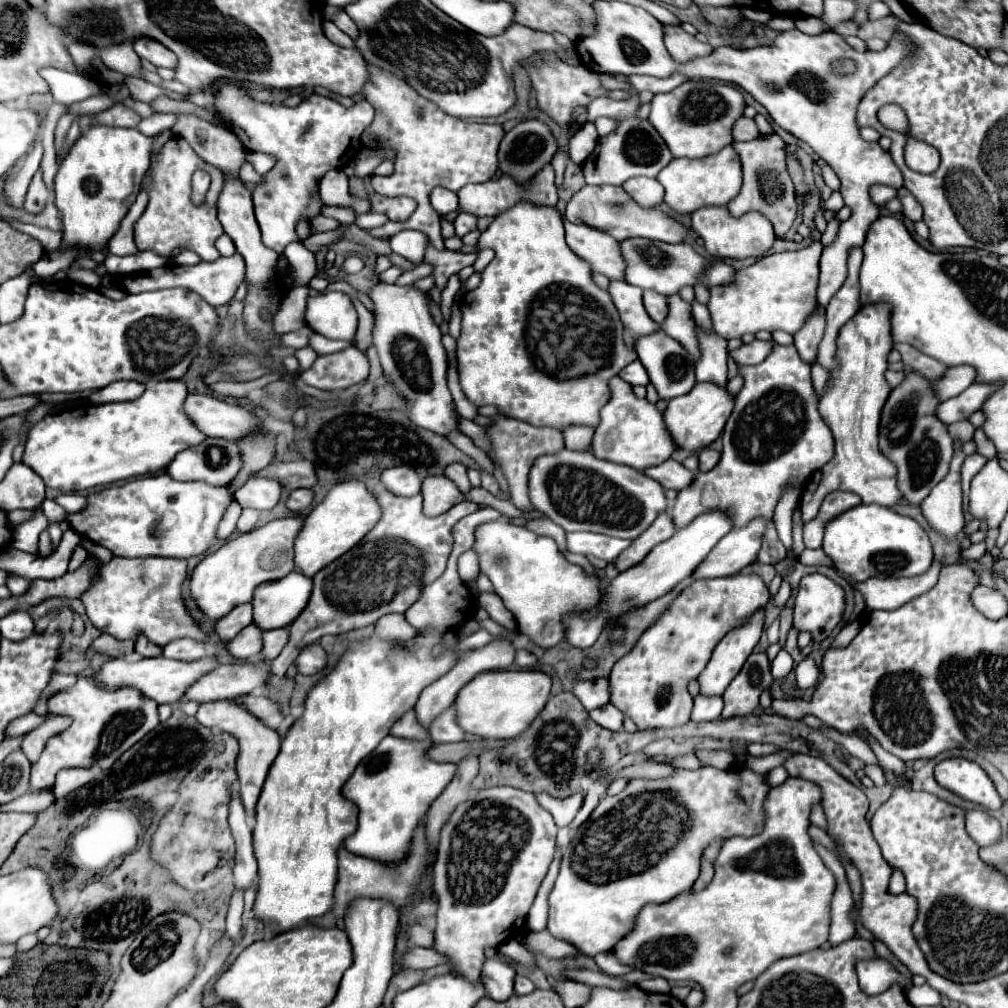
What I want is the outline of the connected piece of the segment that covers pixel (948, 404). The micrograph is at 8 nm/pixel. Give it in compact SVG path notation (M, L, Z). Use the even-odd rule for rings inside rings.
M970 384L956 398L940 402L938 408L936 408L936 418L940 418L944 424L966 420L972 412L976 412L976 410L982 408L982 402L984 402L984 398L990 396L990 390L994 390L994 386Z

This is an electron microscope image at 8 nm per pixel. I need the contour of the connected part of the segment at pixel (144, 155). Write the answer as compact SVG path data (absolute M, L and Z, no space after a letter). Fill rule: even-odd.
M96 126L86 130L70 148L70 154L60 162L58 174L54 178L54 194L56 194L56 208L62 214L62 244L60 250L76 248L84 254L94 254L102 250L114 232L120 226L120 220L126 216L128 208L136 200L140 191L142 179L150 166L150 154L154 148L154 138L158 136L144 136L134 128L108 128Z

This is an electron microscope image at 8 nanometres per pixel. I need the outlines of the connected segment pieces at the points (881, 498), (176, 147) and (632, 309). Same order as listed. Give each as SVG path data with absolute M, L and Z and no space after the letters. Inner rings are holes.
M886 304L862 306L852 320L848 320L836 338L836 368L830 370L824 394L820 398L820 414L834 434L834 458L816 470L804 484L800 498L802 520L810 522L826 494L834 490L854 492L864 504L894 506L902 494L896 488L896 470L890 460L878 450L878 428L882 408L892 392L884 372L888 368L886 356L892 350L890 310Z
M170 138L160 154L156 156L154 164L150 166L150 200L144 210L144 214L138 218L134 224L134 240L138 250L152 250L158 256L164 258L176 258L182 250L192 250L196 252L202 260L214 260L218 258L218 250L214 248L214 240L224 234L222 224L218 220L218 196L222 192L224 176L222 170L216 166L210 166L204 162L186 140L182 138ZM196 170L206 170L212 178L212 184L206 192L204 204L194 204L192 202L192 174Z
M610 282L608 288L614 306L620 312L622 324L636 336L650 336L660 330L660 326L646 314L642 304L642 290L630 286L628 282Z

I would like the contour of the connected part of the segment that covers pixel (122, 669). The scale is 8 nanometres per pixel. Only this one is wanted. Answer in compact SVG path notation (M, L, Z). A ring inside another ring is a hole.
M164 656L158 658L142 658L136 662L128 662L124 658L110 658L108 662L102 664L102 668L92 676L102 684L104 690L120 690L120 688L136 688L142 696L154 700L156 704L176 704L182 694L188 690L190 682L196 682L202 674L210 672L214 664L204 658L198 662L178 662L178 660L168 660Z

